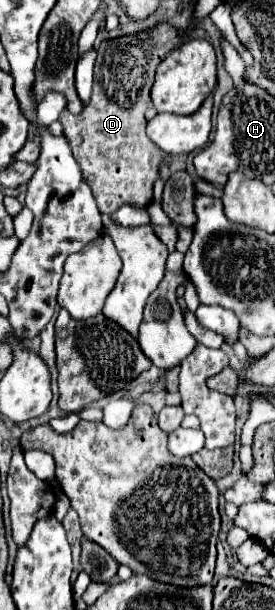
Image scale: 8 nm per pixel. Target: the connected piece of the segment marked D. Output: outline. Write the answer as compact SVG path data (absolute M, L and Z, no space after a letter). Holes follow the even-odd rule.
M158 24L146 32L102 42L94 68L94 94L90 104L78 116L64 110L58 118L62 134L82 170L82 178L92 188L102 214L112 214L126 204L144 208L152 200L152 184L158 178L158 168L166 154L146 136L144 112L150 106L156 66L182 42L182 34L170 24ZM154 36L172 42L154 42Z

